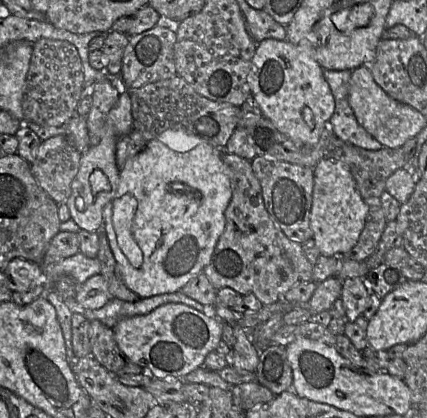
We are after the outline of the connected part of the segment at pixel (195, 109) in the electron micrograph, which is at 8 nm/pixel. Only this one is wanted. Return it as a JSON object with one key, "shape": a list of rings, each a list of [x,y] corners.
{"shape":[[[178,75],[170,79],[148,83],[140,88],[127,88],[123,83],[122,92],[127,92],[131,100],[133,130],[138,131],[147,142],[156,139],[166,130],[175,129],[192,134],[216,148],[224,149],[238,125],[238,115],[241,107],[201,96]]]}

